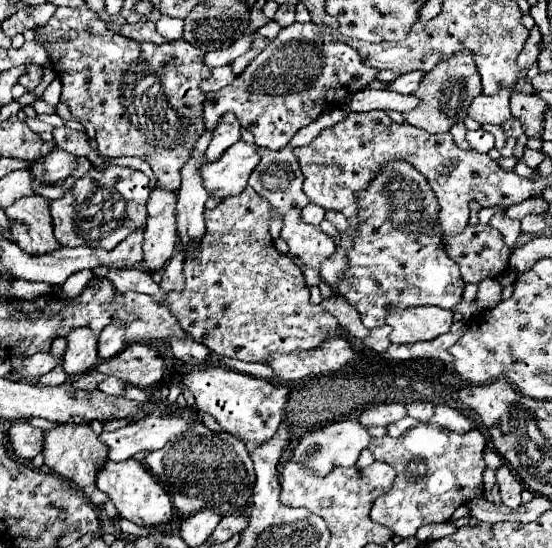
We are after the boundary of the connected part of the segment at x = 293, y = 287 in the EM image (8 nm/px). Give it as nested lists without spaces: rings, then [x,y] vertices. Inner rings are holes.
[[[248,186],[242,194],[224,198],[214,210],[204,212],[206,234],[200,240],[200,260],[198,256],[192,256],[192,250],[188,252],[184,262],[184,290],[170,292],[162,302],[170,308],[188,336],[202,342],[216,354],[244,362],[264,362],[268,354],[274,352],[288,354],[318,348],[326,340],[326,332],[338,326],[338,320],[332,314],[310,302],[308,286],[304,284],[302,270],[296,262],[274,248],[268,232],[270,210],[270,202],[264,202],[264,198]]]

